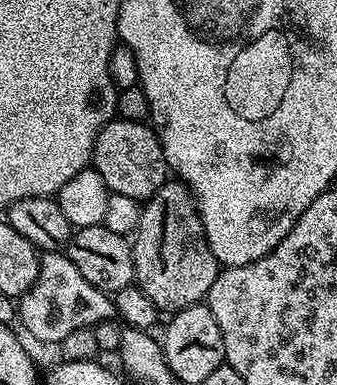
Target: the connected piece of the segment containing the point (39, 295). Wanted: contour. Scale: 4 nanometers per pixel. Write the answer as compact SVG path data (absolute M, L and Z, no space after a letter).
M47 252L40 257L37 280L17 302L18 321L23 321L24 328L39 342L60 344L69 332L94 328L115 317L114 301L109 300L103 291L93 288L93 284L77 272L77 264L63 252Z

